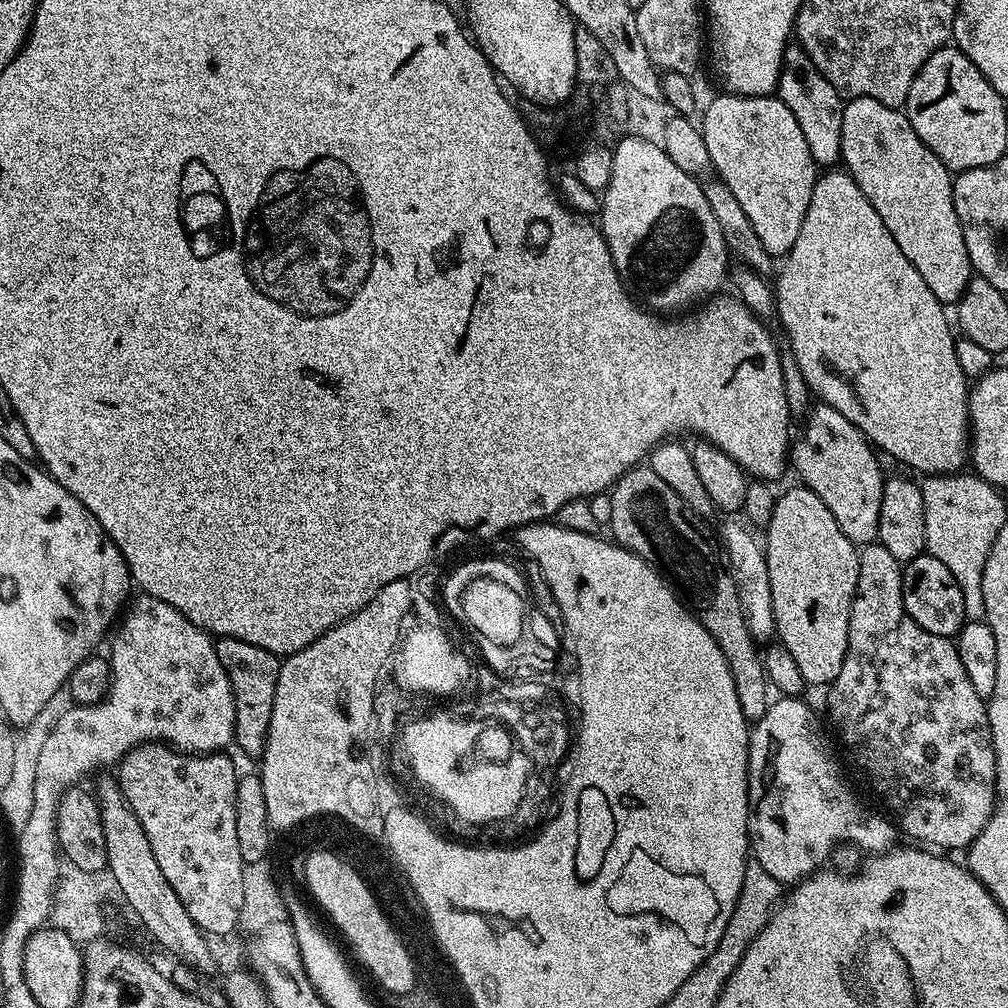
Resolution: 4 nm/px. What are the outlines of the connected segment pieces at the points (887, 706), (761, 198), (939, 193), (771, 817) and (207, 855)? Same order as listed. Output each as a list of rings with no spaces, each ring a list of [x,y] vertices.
[[[879,542],[863,545],[859,549],[859,554],[858,586],[850,610],[846,658],[842,662],[842,670],[838,670],[838,678],[834,678],[834,682],[827,689],[828,712],[832,715],[832,724],[840,731],[841,742],[856,755],[857,762],[864,767],[865,774],[872,779],[877,794],[884,799],[885,806],[889,808],[887,811],[894,817],[895,823],[903,835],[905,832],[906,835],[916,839],[913,841],[924,846],[931,846],[936,850],[967,849],[978,838],[978,834],[982,834],[982,830],[988,825],[988,820],[996,808],[996,759],[988,725],[988,705],[985,697],[980,696],[978,690],[974,690],[970,678],[966,678],[966,666],[962,666],[962,658],[958,654],[955,643],[947,636],[930,634],[926,630],[922,630],[922,626],[918,626],[918,622],[914,622],[914,618],[910,618],[910,614],[906,614],[900,589],[904,577],[902,564],[886,550],[886,546]]]
[[[723,95],[709,102],[708,109],[704,112],[704,124],[702,123],[712,168],[715,175],[738,198],[739,205],[746,212],[746,218],[750,220],[750,225],[765,250],[773,258],[783,257],[794,246],[794,242],[798,242],[798,230],[802,230],[806,210],[810,210],[810,198],[816,192],[818,165],[812,160],[810,146],[806,146],[806,137],[802,135],[794,114],[790,114],[779,95]]]
[[[865,96],[857,100],[847,101],[844,105],[840,159],[843,167],[852,175],[854,182],[862,190],[862,194],[866,194],[866,198],[870,198],[870,206],[874,206],[874,210],[878,210],[878,218],[882,218],[886,230],[890,230],[890,234],[894,234],[894,242],[898,242],[899,248],[902,249],[902,254],[906,254],[906,258],[910,258],[914,270],[918,270],[918,274],[922,274],[922,282],[926,282],[930,294],[934,294],[934,298],[938,298],[940,303],[945,306],[955,305],[966,290],[966,286],[974,273],[970,258],[966,254],[966,242],[962,234],[962,226],[958,222],[958,214],[954,210],[954,198],[952,197],[953,173],[924,145],[922,138],[918,138],[918,134],[914,134],[914,126],[910,126],[907,115],[901,109],[882,106],[882,102],[878,102],[874,98],[866,98]]]
[[[780,698],[778,702],[769,703],[766,714],[751,725],[748,734],[748,842],[750,845],[751,855],[764,867],[774,878],[779,880],[781,885],[792,886],[807,876],[812,875],[821,867],[820,864],[829,859],[831,850],[836,844],[848,841],[856,844],[864,854],[875,854],[877,852],[887,852],[889,848],[897,843],[898,828],[887,815],[864,817],[860,813],[860,808],[856,805],[856,796],[848,789],[848,784],[844,781],[844,776],[840,773],[840,764],[836,761],[836,756],[832,753],[832,748],[828,745],[828,736],[824,733],[824,728],[820,725],[818,717],[812,713],[812,708],[808,704],[803,704],[800,698]]]
[[[153,742],[151,744],[140,744],[134,750],[130,750],[124,755],[123,760],[118,765],[118,783],[120,792],[124,800],[132,807],[138,822],[142,822],[142,830],[146,830],[146,838],[150,838],[150,846],[154,850],[154,859],[158,862],[162,874],[166,874],[166,882],[174,886],[174,894],[182,898],[182,906],[186,906],[186,914],[194,918],[194,922],[200,927],[201,932],[209,937],[228,936],[232,931],[241,927],[240,912],[243,909],[242,894],[242,872],[244,868],[244,859],[242,854],[238,854],[238,830],[234,827],[234,798],[236,797],[236,782],[238,771],[236,764],[224,752],[209,752],[207,754],[189,754],[186,752],[177,752],[174,748],[169,748],[163,742]]]

